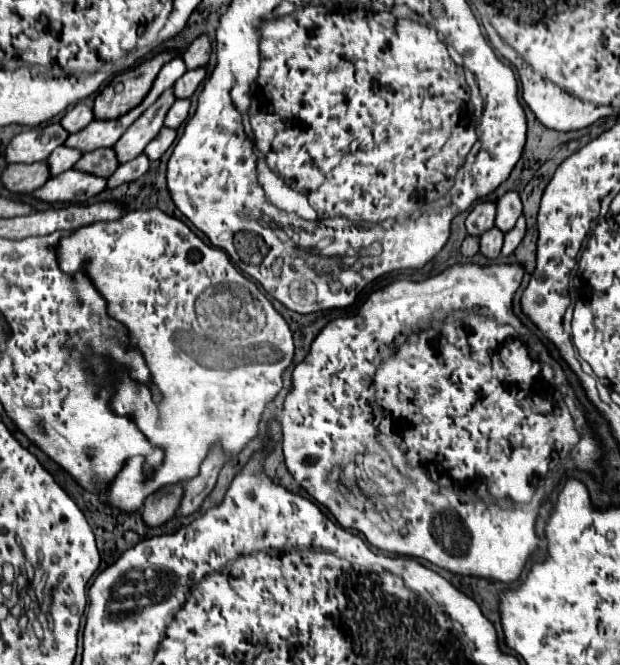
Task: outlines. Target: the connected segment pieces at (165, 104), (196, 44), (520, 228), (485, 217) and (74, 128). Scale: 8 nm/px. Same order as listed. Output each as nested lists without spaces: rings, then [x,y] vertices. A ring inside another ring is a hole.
[[[168,88],[126,132],[124,136],[114,144],[116,156],[120,162],[128,162],[134,160],[136,156],[140,156],[144,152],[144,148],[148,146],[148,142],[154,140],[154,136],[158,136],[160,128],[164,126],[164,118],[170,110],[170,106],[176,102],[174,98],[174,88]]]
[[[206,34],[198,36],[198,38],[186,48],[186,52],[182,54],[182,58],[184,58],[184,62],[186,62],[186,68],[192,70],[192,68],[198,68],[198,66],[208,64],[210,52],[212,52],[212,48],[210,48],[210,38],[208,38]]]
[[[520,216],[518,222],[516,222],[516,226],[514,226],[512,230],[508,230],[506,236],[504,236],[504,248],[502,248],[502,254],[504,254],[504,256],[512,254],[512,252],[516,250],[516,246],[520,244],[520,240],[524,238],[524,234],[526,234],[526,218]]]
[[[478,202],[474,210],[466,218],[466,230],[468,234],[480,236],[482,232],[490,230],[494,226],[494,214],[496,214],[496,202]]]
[[[80,102],[80,104],[76,104],[72,110],[68,110],[68,112],[64,114],[64,118],[60,120],[60,124],[62,124],[68,132],[78,132],[78,130],[86,128],[92,120],[94,120],[92,106]]]

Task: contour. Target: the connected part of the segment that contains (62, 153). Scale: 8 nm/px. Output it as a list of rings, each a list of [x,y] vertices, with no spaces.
[[[58,146],[58,150],[54,150],[50,154],[50,158],[46,160],[50,164],[50,172],[52,176],[58,176],[70,168],[74,168],[74,164],[84,156],[82,150],[72,150],[68,146]]]

